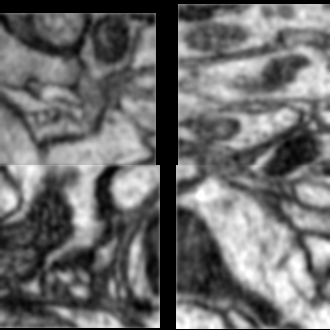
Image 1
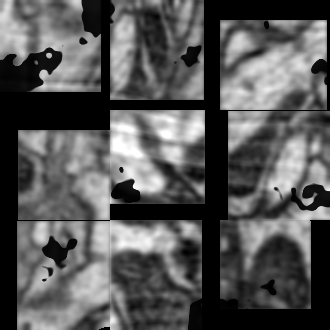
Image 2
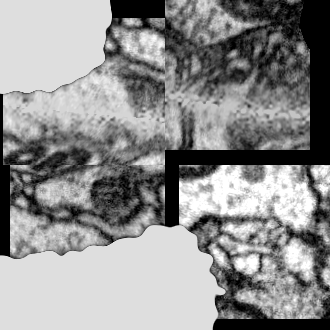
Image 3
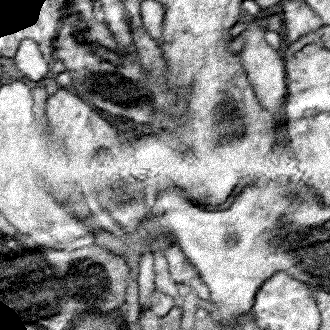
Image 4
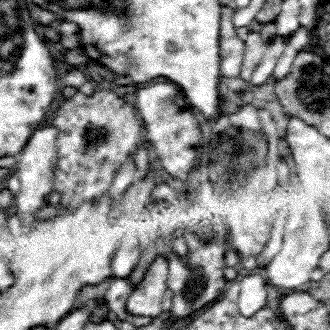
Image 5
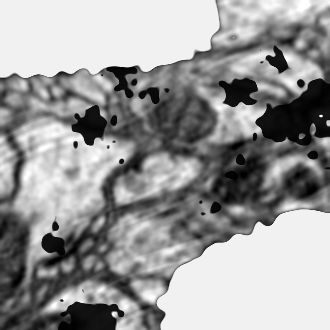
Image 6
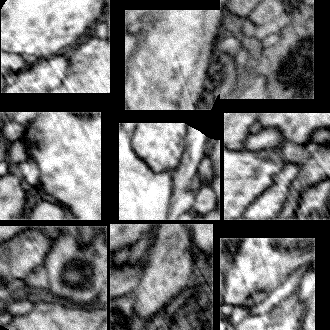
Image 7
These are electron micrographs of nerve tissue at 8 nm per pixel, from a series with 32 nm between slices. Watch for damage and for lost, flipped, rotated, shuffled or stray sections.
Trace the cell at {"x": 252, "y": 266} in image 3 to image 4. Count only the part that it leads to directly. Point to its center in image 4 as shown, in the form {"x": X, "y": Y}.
{"x": 161, "y": 304}

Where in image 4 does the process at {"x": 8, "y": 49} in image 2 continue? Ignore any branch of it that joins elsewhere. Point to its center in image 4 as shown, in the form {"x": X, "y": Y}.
{"x": 13, "y": 187}

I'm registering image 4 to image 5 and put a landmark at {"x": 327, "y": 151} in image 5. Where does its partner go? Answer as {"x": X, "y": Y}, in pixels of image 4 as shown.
{"x": 48, "y": 238}

